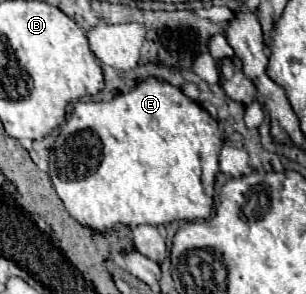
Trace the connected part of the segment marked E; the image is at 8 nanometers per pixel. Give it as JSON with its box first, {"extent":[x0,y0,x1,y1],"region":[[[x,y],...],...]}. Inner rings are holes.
{"extent":[49,77,223,231],"region":[[[147,77],[141,83],[137,83],[131,91],[119,93],[113,97],[111,103],[105,101],[77,101],[73,105],[73,113],[65,121],[65,125],[59,129],[57,139],[55,139],[55,165],[49,167],[49,177],[53,181],[53,187],[63,201],[65,209],[73,219],[77,219],[81,225],[91,227],[93,231],[107,231],[107,229],[117,229],[117,223],[125,227],[135,227],[135,225],[167,225],[171,221],[195,221],[195,219],[207,219],[211,215],[213,207],[213,185],[215,185],[215,175],[219,171],[219,149],[223,147],[223,135],[217,125],[217,121],[195,101],[191,101],[183,91],[163,79],[157,77]]]}

